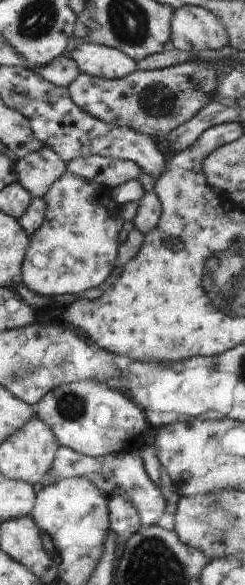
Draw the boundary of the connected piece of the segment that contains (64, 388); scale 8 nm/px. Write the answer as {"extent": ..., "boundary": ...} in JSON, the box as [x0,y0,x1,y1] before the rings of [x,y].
{"extent":[32,380,146,456],"boundary":[[[88,380],[61,385],[52,388],[32,407],[34,416],[50,428],[61,446],[83,456],[130,453],[146,446],[146,415],[137,404],[105,383]]]}

